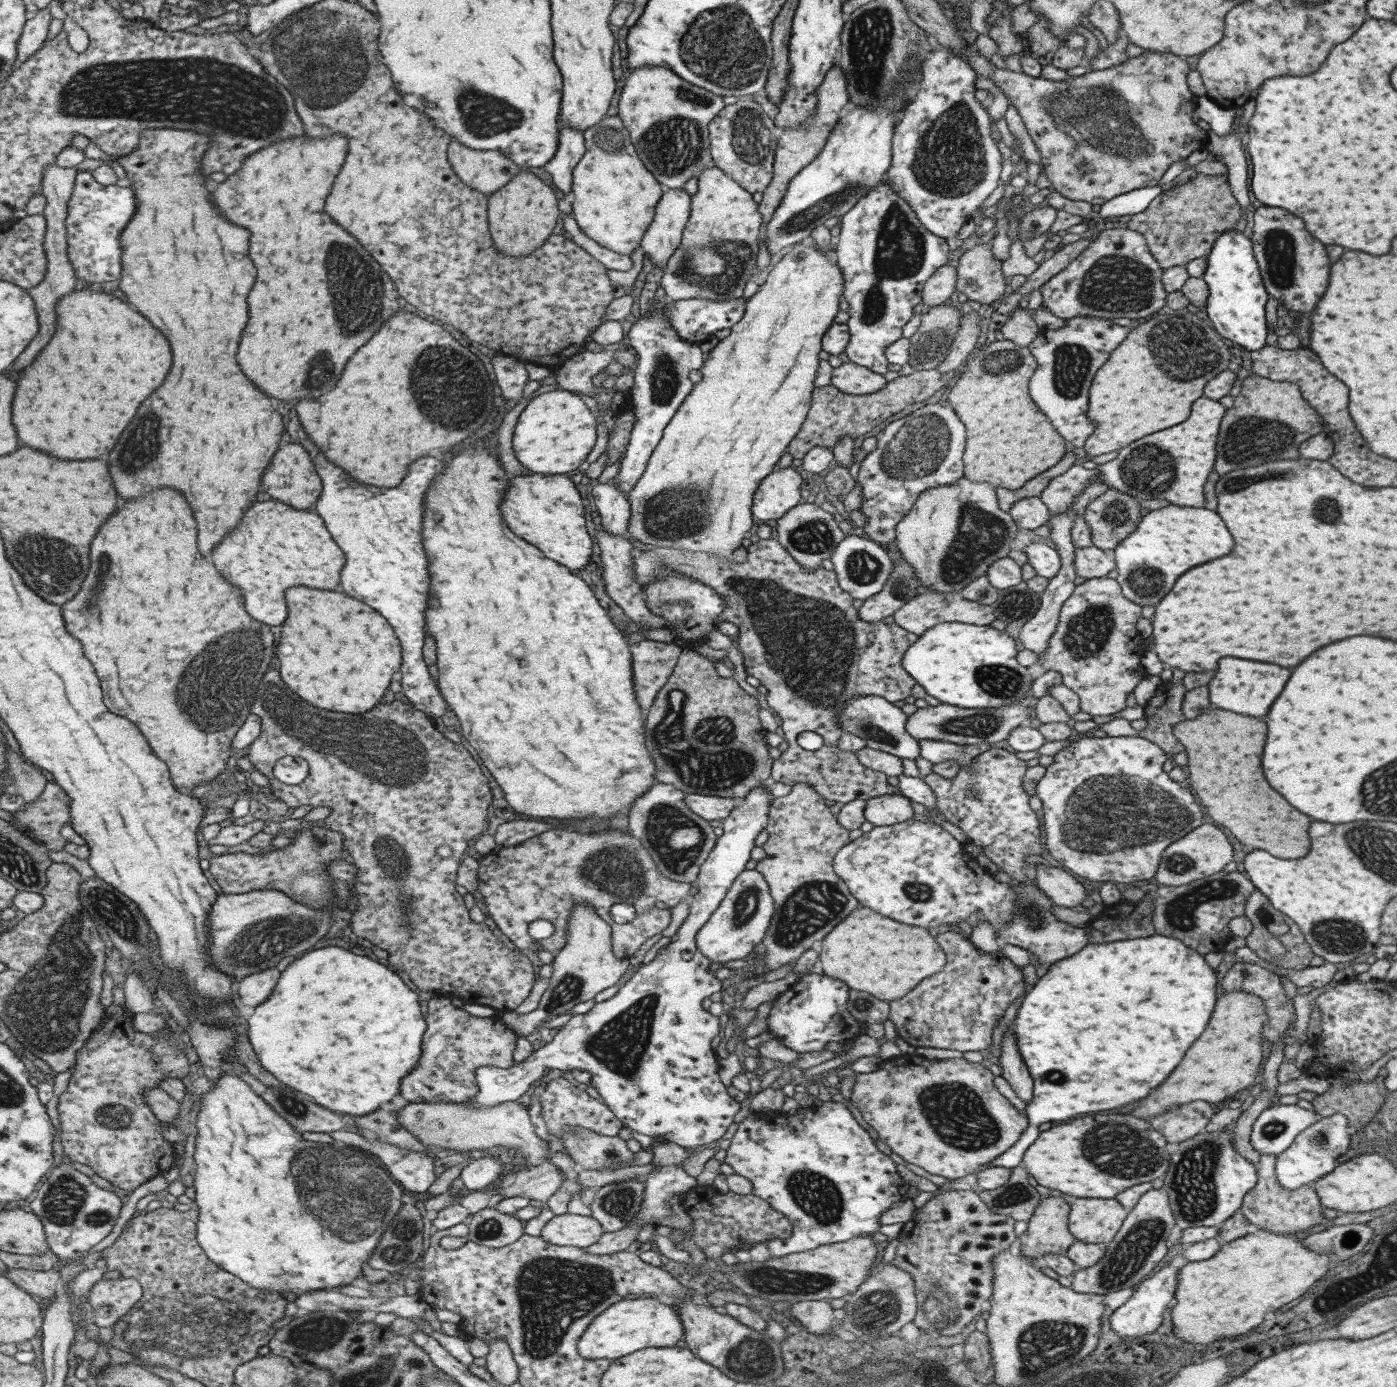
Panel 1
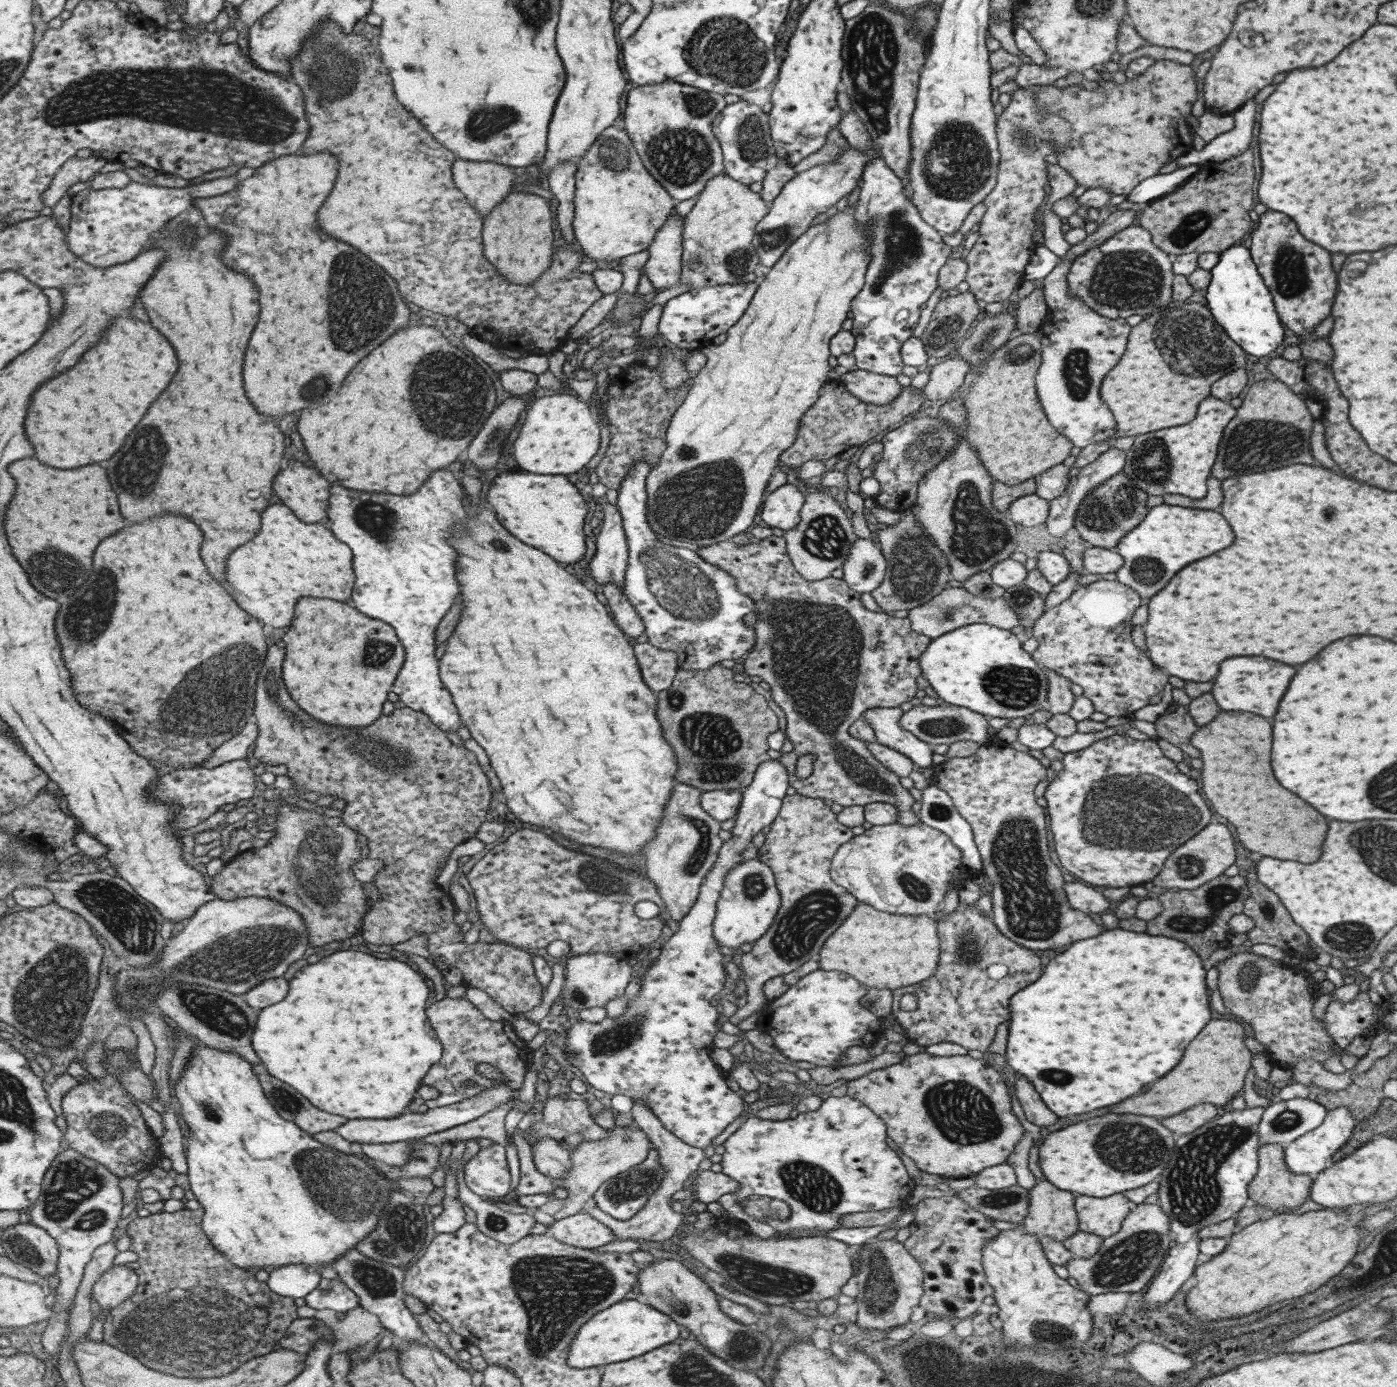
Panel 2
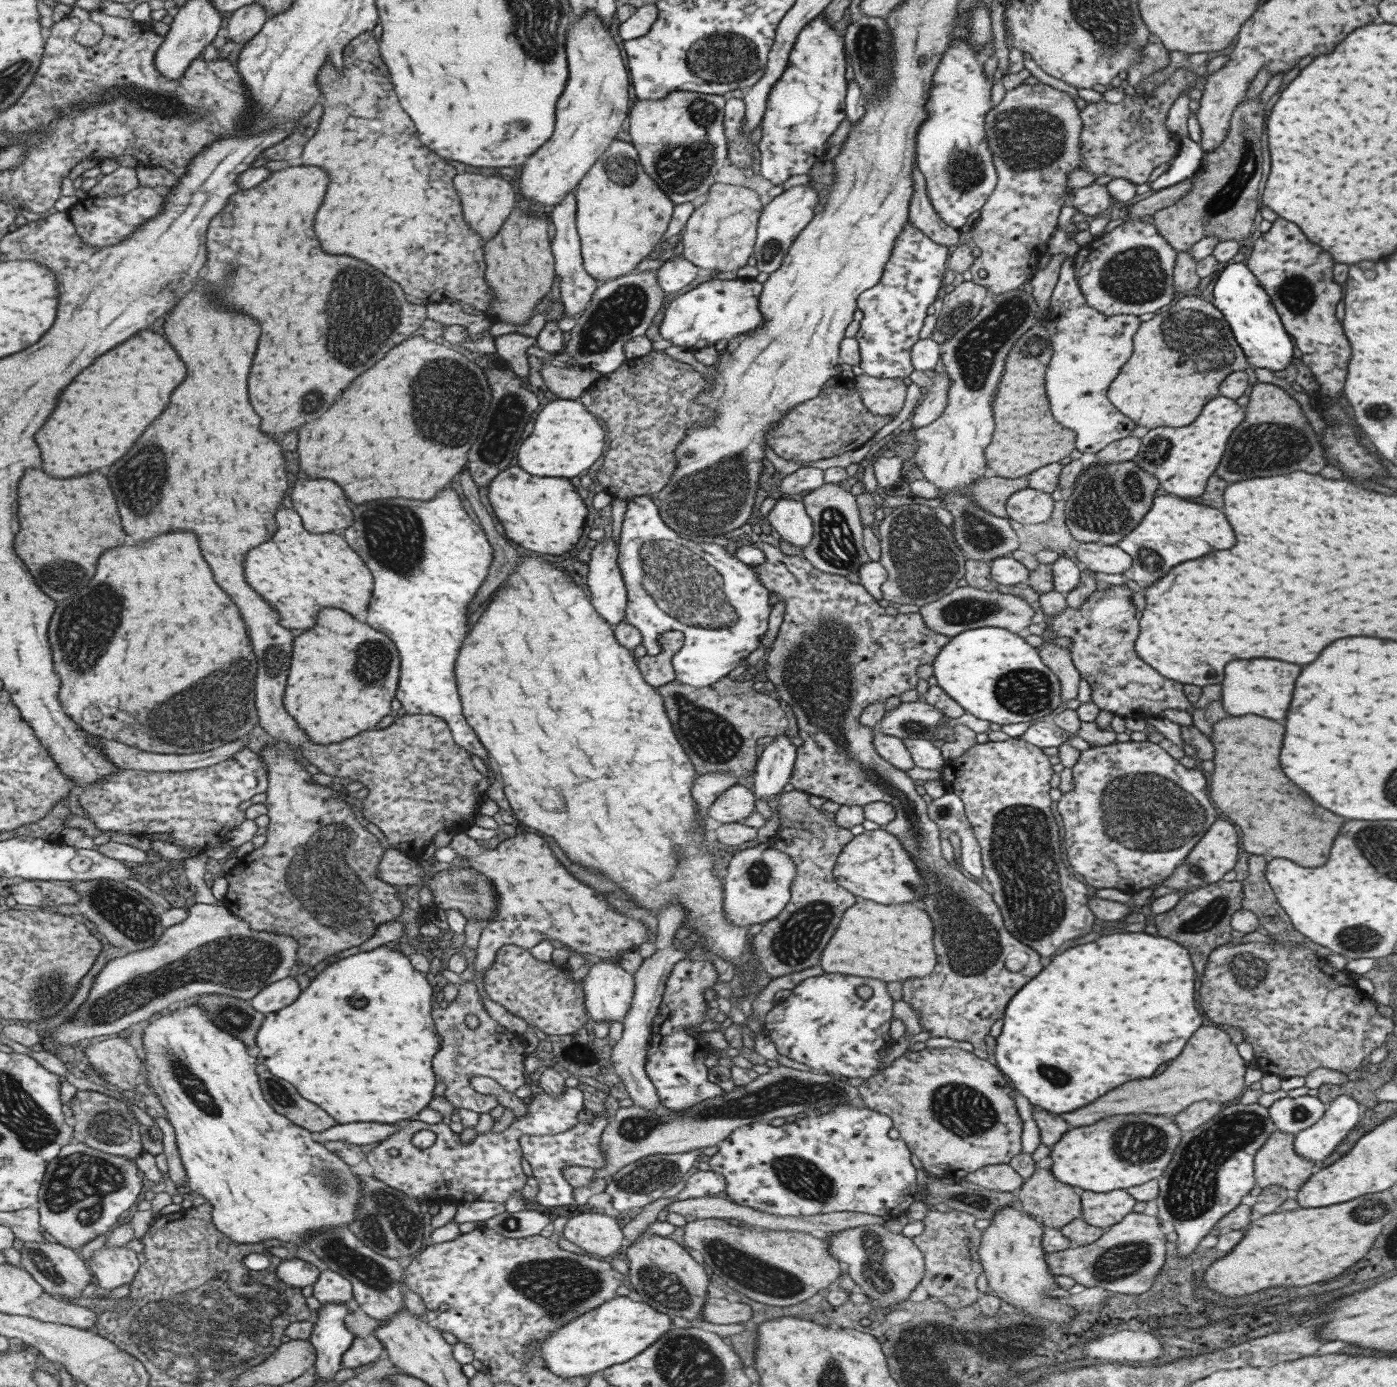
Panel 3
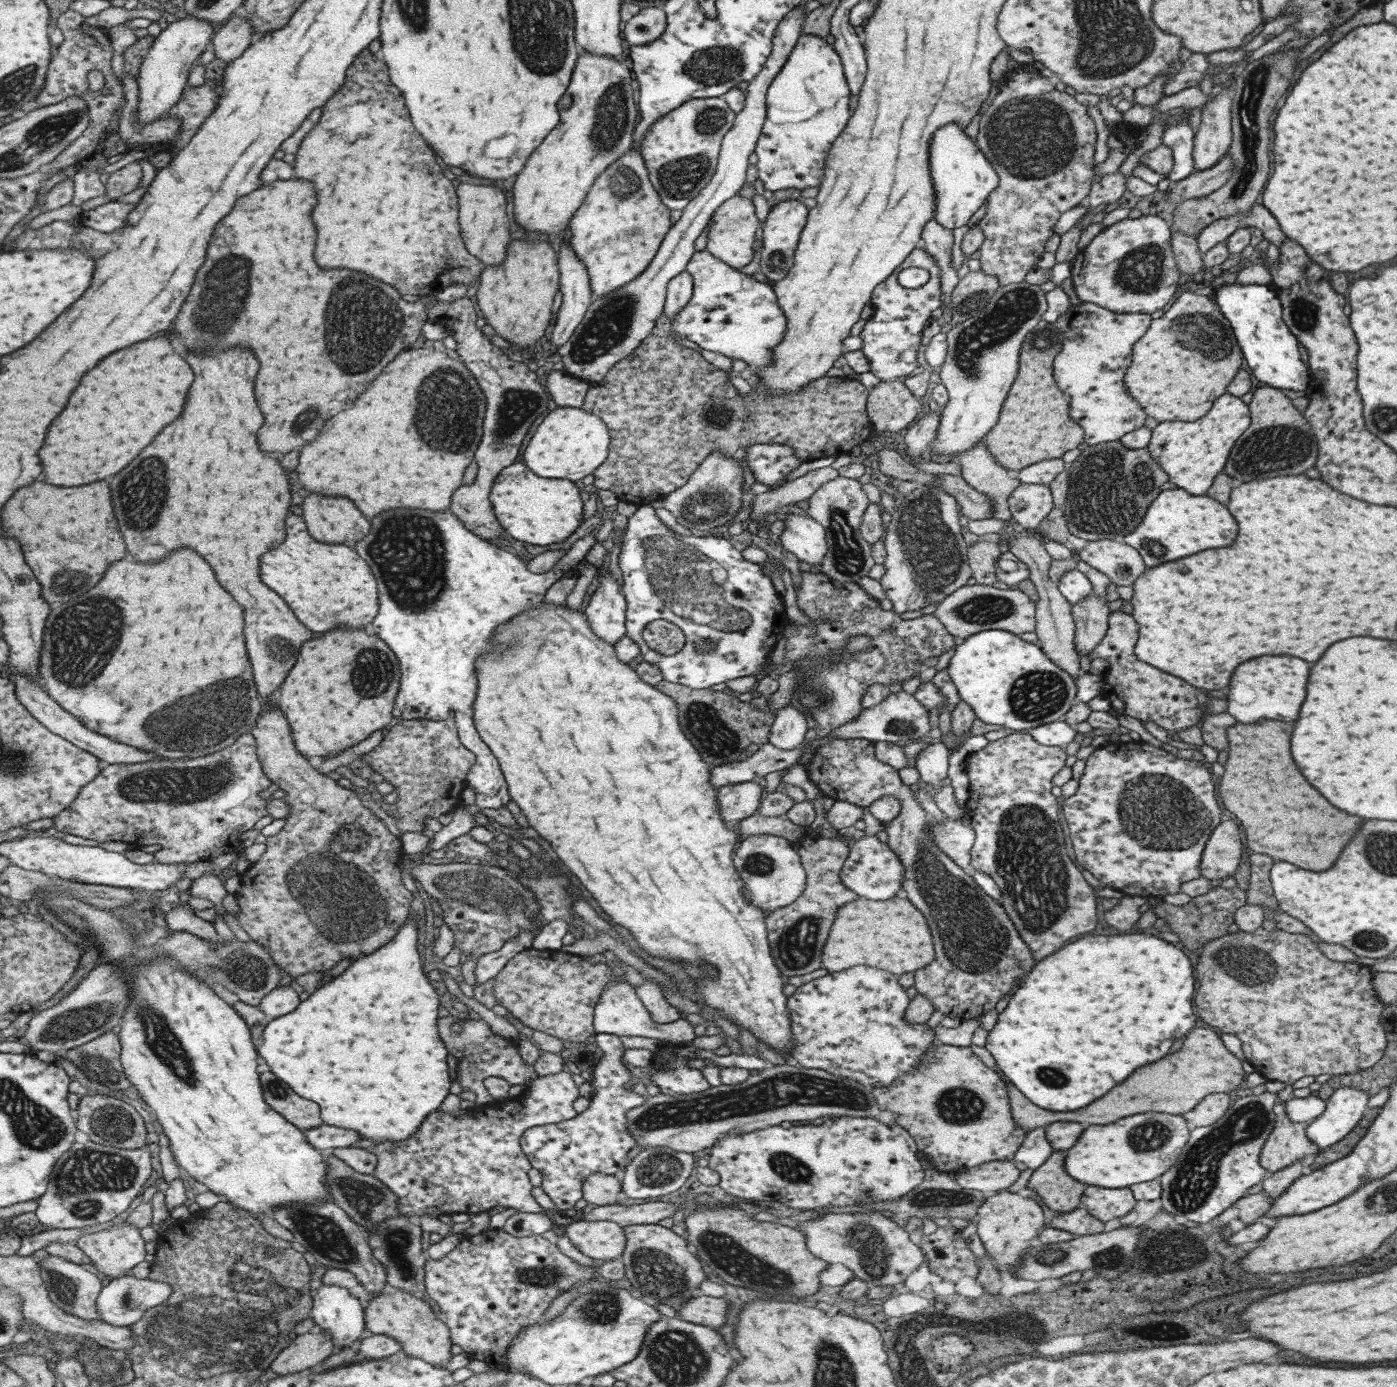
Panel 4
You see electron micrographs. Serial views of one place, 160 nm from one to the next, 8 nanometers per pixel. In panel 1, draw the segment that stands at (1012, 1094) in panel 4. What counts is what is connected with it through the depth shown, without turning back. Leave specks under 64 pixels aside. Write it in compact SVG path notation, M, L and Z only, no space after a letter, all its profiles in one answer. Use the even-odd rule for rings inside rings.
M1241 991L1221 994L1203 1034L1189 1046L1179 1066L1175 1066L1167 1080L1145 1100L1141 1100L1141 1104L1133 1110L1133 1116L1147 1120L1161 1114L1165 1108L1193 1100L1221 1106L1235 1092L1245 1093L1252 1086L1253 1078L1263 1062L1262 1028L1267 1023L1264 1002L1259 997Z

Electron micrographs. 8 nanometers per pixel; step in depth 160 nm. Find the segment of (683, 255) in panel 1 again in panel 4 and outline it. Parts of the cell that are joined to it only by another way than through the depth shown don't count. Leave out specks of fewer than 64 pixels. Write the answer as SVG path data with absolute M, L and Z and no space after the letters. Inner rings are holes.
M735 195L722 202L710 216L709 226L707 226L707 240L704 249L718 258L721 262L734 269L749 264L753 258L753 242L755 242L755 232L761 226L755 217L753 203L751 199Z

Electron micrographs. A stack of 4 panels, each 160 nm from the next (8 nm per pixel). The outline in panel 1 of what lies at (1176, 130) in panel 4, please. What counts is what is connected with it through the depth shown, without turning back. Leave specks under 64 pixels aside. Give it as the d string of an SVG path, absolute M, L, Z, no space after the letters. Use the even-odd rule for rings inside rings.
M1161 185L1129 190L1125 194L1118 194L1100 205L1098 210L1101 218L1115 218L1115 216L1131 216L1141 213L1145 207L1161 192Z

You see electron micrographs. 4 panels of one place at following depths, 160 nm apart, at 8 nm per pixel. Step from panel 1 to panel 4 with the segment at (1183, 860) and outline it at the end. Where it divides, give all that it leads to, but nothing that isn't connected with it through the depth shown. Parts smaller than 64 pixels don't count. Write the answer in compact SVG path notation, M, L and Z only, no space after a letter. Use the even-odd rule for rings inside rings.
M1225 820L1207 838L1199 863L1200 876L1215 880L1232 876L1241 862L1241 836L1235 822Z

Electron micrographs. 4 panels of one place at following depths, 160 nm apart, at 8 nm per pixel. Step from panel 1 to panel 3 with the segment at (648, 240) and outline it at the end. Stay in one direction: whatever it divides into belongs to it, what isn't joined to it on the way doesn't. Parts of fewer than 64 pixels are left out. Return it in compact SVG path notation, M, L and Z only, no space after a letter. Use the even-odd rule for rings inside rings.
M669 257L654 273L659 289L668 294L689 286L691 280L695 278L695 272L697 272L697 267L689 261Z

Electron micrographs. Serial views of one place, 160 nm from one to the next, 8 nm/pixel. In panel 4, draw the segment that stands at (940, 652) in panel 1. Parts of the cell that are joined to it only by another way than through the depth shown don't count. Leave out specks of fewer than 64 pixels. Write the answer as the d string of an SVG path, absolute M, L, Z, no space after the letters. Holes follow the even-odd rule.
M984 630L958 641L945 672L953 682L960 700L971 707L974 718L985 724L1003 726L1009 732L1025 732L1041 724L1061 720L1067 710L1077 702L1074 679L1069 674L1055 666L1037 644L1023 641L1019 635L1004 630Z

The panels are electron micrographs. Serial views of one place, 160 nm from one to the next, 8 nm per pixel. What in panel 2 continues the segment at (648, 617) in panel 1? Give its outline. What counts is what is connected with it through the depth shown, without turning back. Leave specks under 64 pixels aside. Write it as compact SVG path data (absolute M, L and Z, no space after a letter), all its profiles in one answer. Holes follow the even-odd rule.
M605 583L599 592L603 594L606 604L609 606L614 623L624 635L634 639L644 632L644 624L636 613L634 606L627 600L623 592L623 586L618 587L615 583Z

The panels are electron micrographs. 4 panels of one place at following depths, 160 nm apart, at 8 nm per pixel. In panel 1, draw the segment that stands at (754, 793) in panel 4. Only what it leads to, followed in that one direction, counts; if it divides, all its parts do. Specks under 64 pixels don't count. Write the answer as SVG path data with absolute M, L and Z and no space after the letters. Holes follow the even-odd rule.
M686 794L683 796L685 807L705 821L725 819L733 810L733 799L706 796L701 794Z

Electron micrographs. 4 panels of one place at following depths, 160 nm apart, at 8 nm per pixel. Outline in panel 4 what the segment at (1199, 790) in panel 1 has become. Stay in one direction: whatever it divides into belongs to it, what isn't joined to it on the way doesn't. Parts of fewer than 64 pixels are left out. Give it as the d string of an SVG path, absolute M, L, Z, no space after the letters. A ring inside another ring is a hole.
M1273 720L1233 724L1227 728L1227 760L1225 772L1219 780L1223 788L1221 798L1225 798L1221 804L1237 820L1241 820L1245 846L1251 848L1251 852L1291 862L1303 870L1327 870L1363 820L1343 814L1341 810L1327 804L1327 800L1317 790L1313 790L1297 772L1289 756L1291 730L1293 724ZM1253 794L1257 794L1257 798ZM1303 804L1307 806L1305 810ZM1257 806L1263 808L1257 810Z

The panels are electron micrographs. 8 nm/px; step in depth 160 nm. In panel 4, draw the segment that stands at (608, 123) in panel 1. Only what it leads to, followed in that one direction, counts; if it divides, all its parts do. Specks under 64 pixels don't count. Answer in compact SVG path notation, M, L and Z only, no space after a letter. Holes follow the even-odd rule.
M629 149L605 167L568 222L571 248L585 265L593 294L606 295L638 277L671 225L670 210L652 187L641 156Z

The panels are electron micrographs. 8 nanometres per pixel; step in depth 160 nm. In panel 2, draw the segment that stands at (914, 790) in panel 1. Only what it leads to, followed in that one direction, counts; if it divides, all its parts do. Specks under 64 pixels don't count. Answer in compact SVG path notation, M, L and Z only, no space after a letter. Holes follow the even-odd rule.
M931 782L921 790L921 808L918 812L919 821L926 826L939 829L945 833L950 842L959 850L961 862L973 874L980 874L982 864L975 847L971 827L957 813L949 796Z

